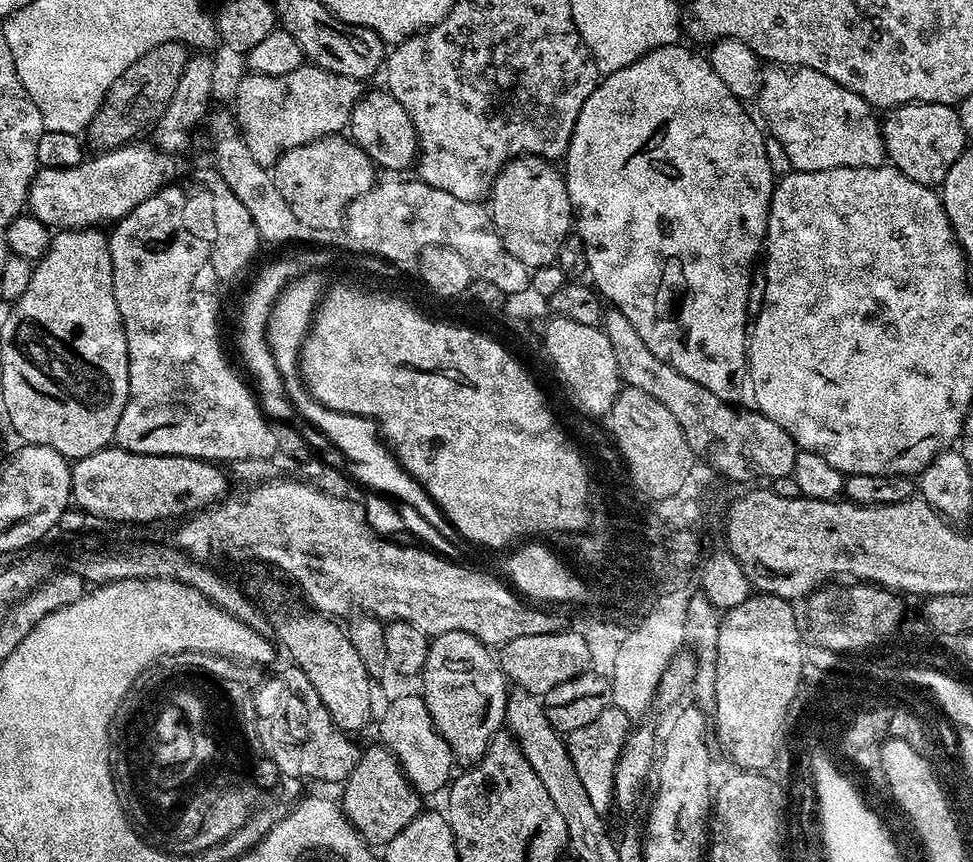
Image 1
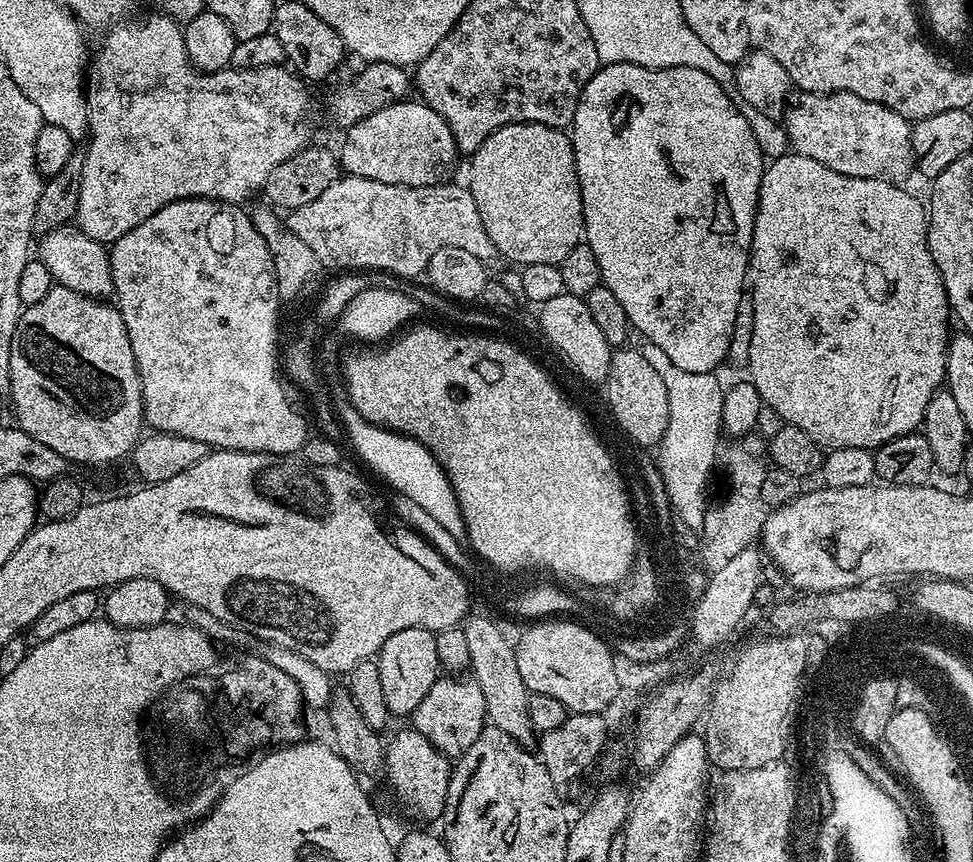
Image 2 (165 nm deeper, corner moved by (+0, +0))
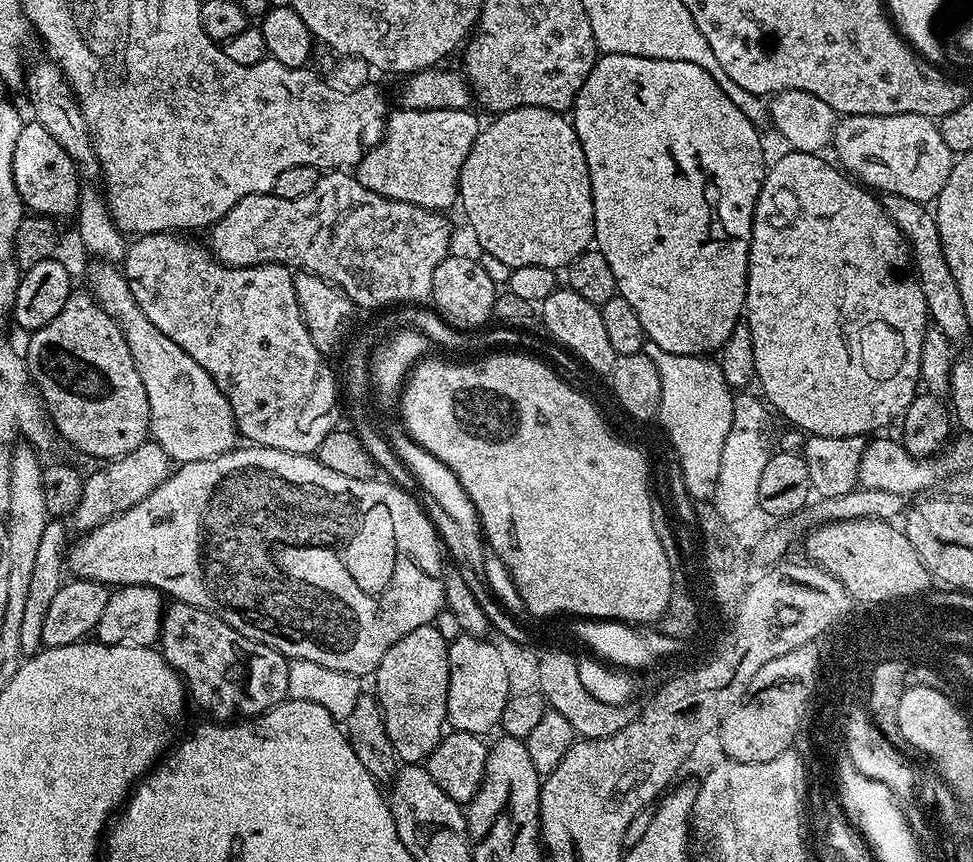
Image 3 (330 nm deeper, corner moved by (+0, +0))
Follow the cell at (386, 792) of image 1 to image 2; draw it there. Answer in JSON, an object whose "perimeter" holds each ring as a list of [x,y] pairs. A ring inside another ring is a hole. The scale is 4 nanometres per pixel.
{"perimeter":[[[405,726],[392,741],[387,741],[383,771],[388,772],[392,779],[392,788],[397,798],[420,820],[439,821],[443,817],[452,766],[453,761],[441,754],[417,728]]]}

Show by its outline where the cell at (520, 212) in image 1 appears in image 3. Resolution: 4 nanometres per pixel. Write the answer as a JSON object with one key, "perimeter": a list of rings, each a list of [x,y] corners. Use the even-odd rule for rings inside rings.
{"perimeter":[[[515,108],[509,112],[499,113],[495,118],[483,125],[474,142],[470,146],[470,154],[460,171],[460,195],[458,197],[459,207],[464,207],[464,216],[472,227],[478,243],[484,247],[487,255],[506,262],[506,266],[517,268],[518,266],[546,266],[557,270],[567,269],[572,260],[578,258],[582,253],[593,247],[596,238],[596,227],[594,226],[594,198],[590,186],[590,170],[586,166],[586,154],[582,150],[582,142],[578,142],[578,134],[574,130],[571,119],[567,115],[546,110],[545,108]]]}

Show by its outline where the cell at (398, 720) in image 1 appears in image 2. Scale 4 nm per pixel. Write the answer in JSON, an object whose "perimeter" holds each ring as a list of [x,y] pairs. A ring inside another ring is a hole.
{"perimeter":[[[444,674],[434,682],[434,686],[430,686],[426,698],[418,702],[418,710],[412,712],[410,724],[411,727],[417,728],[441,754],[449,758],[458,758],[466,754],[470,746],[474,746],[478,734],[482,734],[486,726],[487,719],[486,698],[482,698],[482,690],[478,690],[475,680]]]}

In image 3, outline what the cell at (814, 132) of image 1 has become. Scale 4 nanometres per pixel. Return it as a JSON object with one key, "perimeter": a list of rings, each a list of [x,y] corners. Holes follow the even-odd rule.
{"perimeter":[[[918,114],[843,117],[832,135],[831,147],[836,148],[839,167],[861,185],[926,205],[931,205],[942,186],[946,186],[954,163],[954,154],[942,139],[939,123],[931,116]]]}

